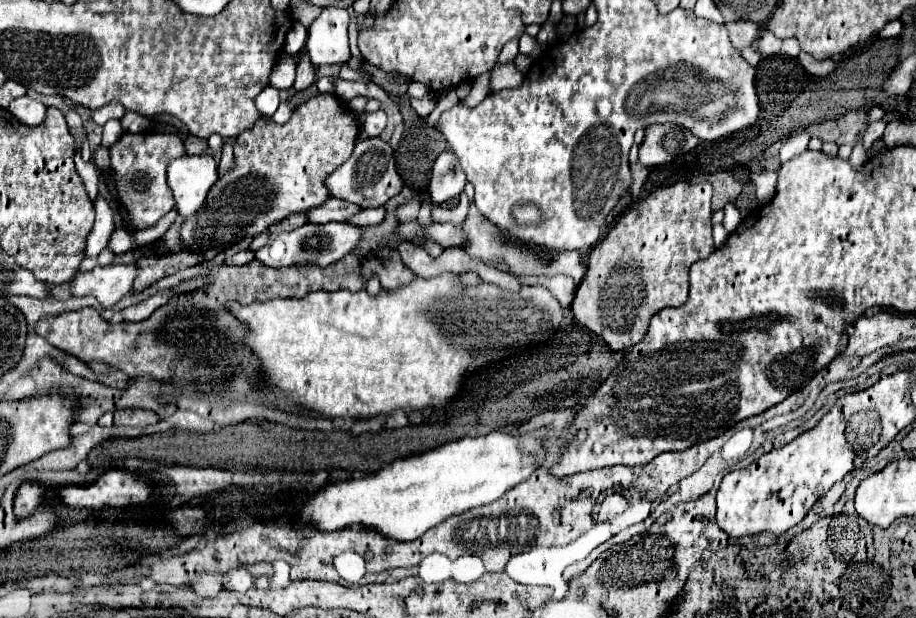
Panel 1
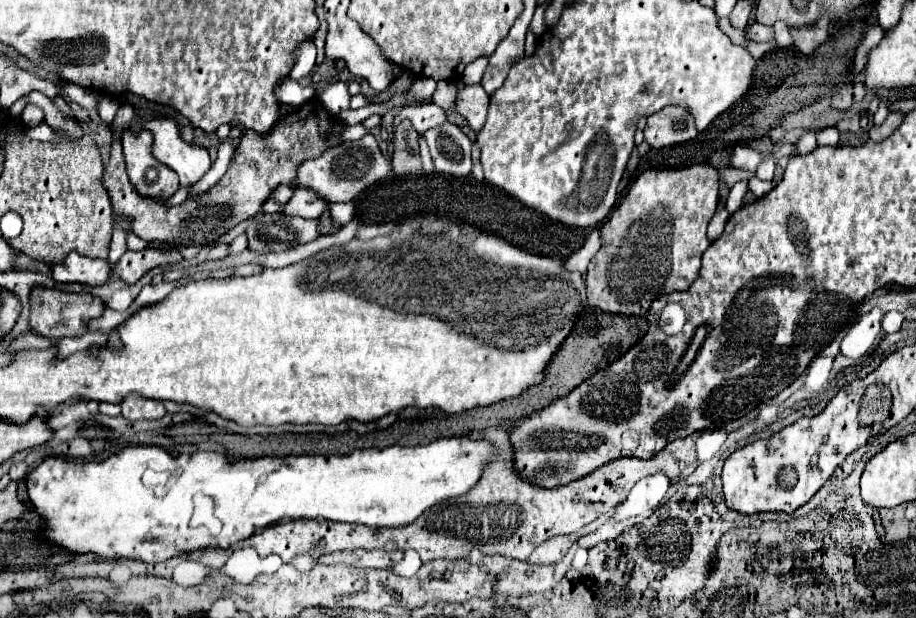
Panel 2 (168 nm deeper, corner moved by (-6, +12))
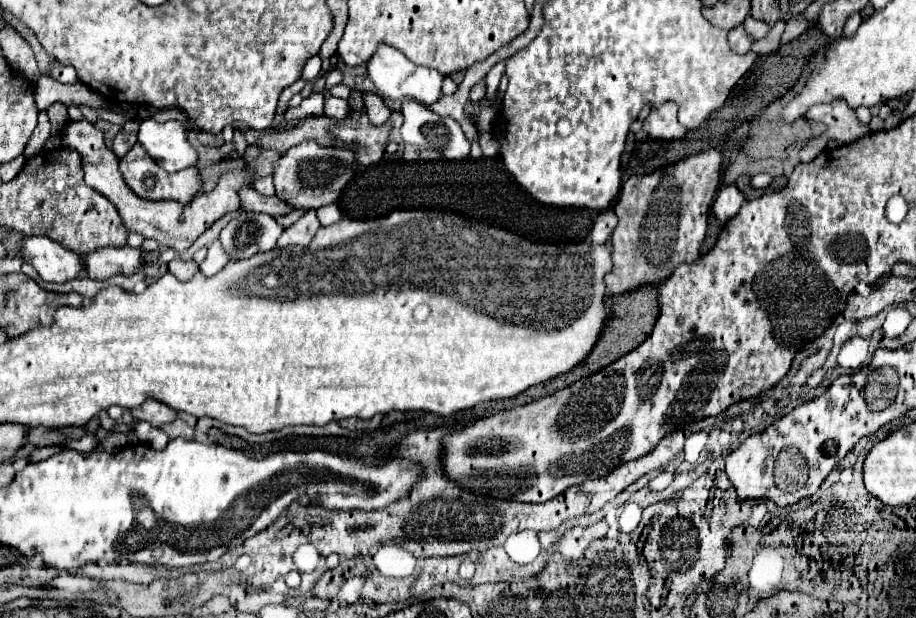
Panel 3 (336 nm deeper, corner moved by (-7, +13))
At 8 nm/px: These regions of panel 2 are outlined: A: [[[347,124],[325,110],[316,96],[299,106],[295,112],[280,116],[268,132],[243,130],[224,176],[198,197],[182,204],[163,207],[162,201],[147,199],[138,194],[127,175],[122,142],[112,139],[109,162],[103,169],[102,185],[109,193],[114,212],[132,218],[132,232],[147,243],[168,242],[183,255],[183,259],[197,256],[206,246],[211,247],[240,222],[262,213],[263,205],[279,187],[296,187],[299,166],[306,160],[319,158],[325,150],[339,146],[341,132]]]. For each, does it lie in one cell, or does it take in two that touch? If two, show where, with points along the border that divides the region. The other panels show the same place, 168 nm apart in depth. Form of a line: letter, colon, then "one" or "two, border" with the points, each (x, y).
A: one

